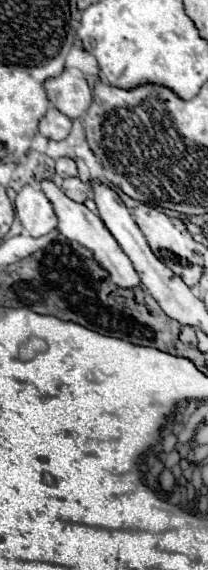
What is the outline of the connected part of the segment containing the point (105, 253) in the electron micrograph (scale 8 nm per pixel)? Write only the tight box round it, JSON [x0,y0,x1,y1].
[41,178,141,288]

